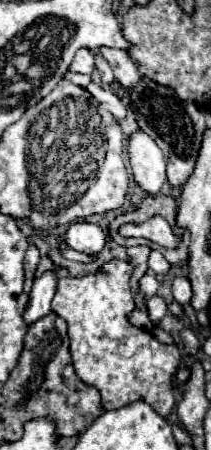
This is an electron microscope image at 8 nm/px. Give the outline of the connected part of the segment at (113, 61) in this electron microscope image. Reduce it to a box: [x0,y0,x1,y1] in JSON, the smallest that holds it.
[99,47,141,87]

